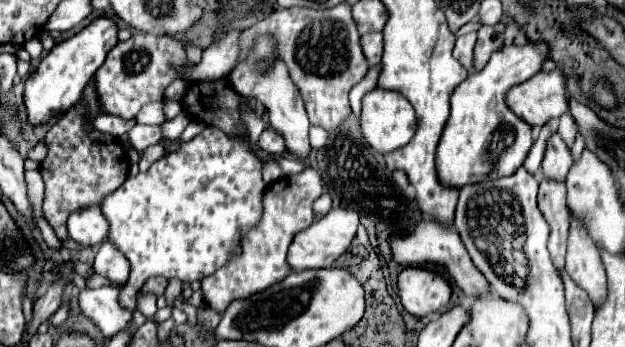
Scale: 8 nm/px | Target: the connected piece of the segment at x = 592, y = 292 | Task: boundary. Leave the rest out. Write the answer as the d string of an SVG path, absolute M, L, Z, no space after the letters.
M571 217L571 231L567 241L567 275L587 291L593 307L597 309L607 293L607 277L605 267L601 265L601 255L587 231L581 227L577 219Z

